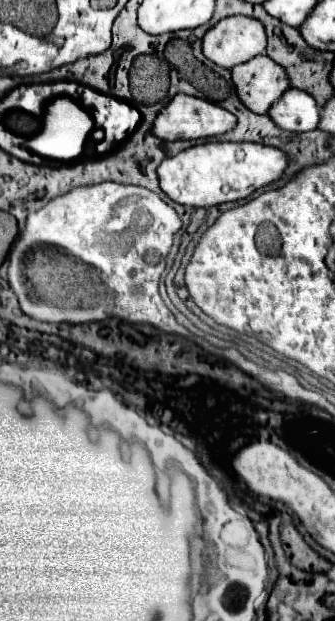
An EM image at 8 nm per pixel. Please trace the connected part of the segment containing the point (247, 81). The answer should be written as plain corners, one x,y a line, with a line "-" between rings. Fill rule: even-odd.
265,54
233,66
231,80
239,100
255,114
267,114
269,106
289,88
285,70

